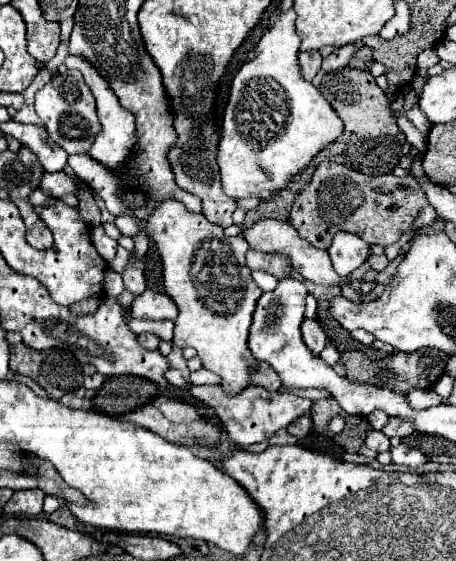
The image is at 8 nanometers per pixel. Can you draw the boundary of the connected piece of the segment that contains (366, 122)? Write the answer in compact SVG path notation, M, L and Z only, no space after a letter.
M345 66L343 70L325 74L319 90L327 98L327 102L333 106L333 110L339 114L339 118L343 120L345 132L333 146L327 146L327 150L321 150L321 154L315 156L315 162L311 162L311 166L307 170L303 170L303 174L289 186L289 190L287 192L283 190L283 194L279 194L279 198L275 198L275 202L271 202L273 206L293 206L295 198L303 190L309 176L313 174L315 166L319 166L325 160L345 164L345 166L349 166L357 172L369 174L369 176L377 176L377 174L389 174L399 164L399 160L411 152L411 144L405 140L403 132L397 128L397 118L389 108L389 98L377 86L371 72L353 70L353 68Z

